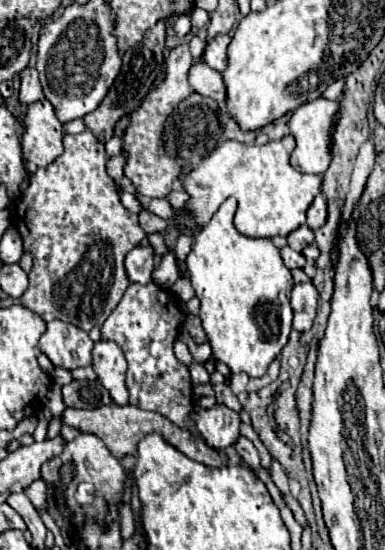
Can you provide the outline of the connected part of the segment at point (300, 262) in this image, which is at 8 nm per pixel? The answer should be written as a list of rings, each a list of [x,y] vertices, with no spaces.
[[[283,247],[281,249],[281,257],[283,257],[287,269],[295,269],[295,267],[303,267],[305,265],[305,257],[301,253],[293,251],[291,247]]]

